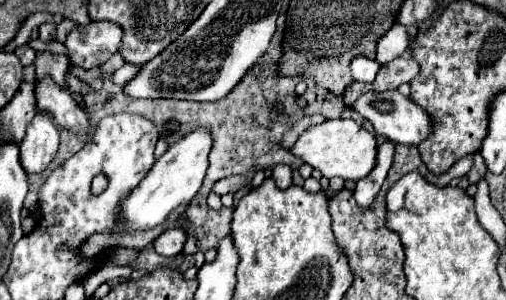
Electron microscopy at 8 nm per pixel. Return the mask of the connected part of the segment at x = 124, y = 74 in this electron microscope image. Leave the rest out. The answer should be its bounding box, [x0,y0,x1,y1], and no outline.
[113,64,143,85]

